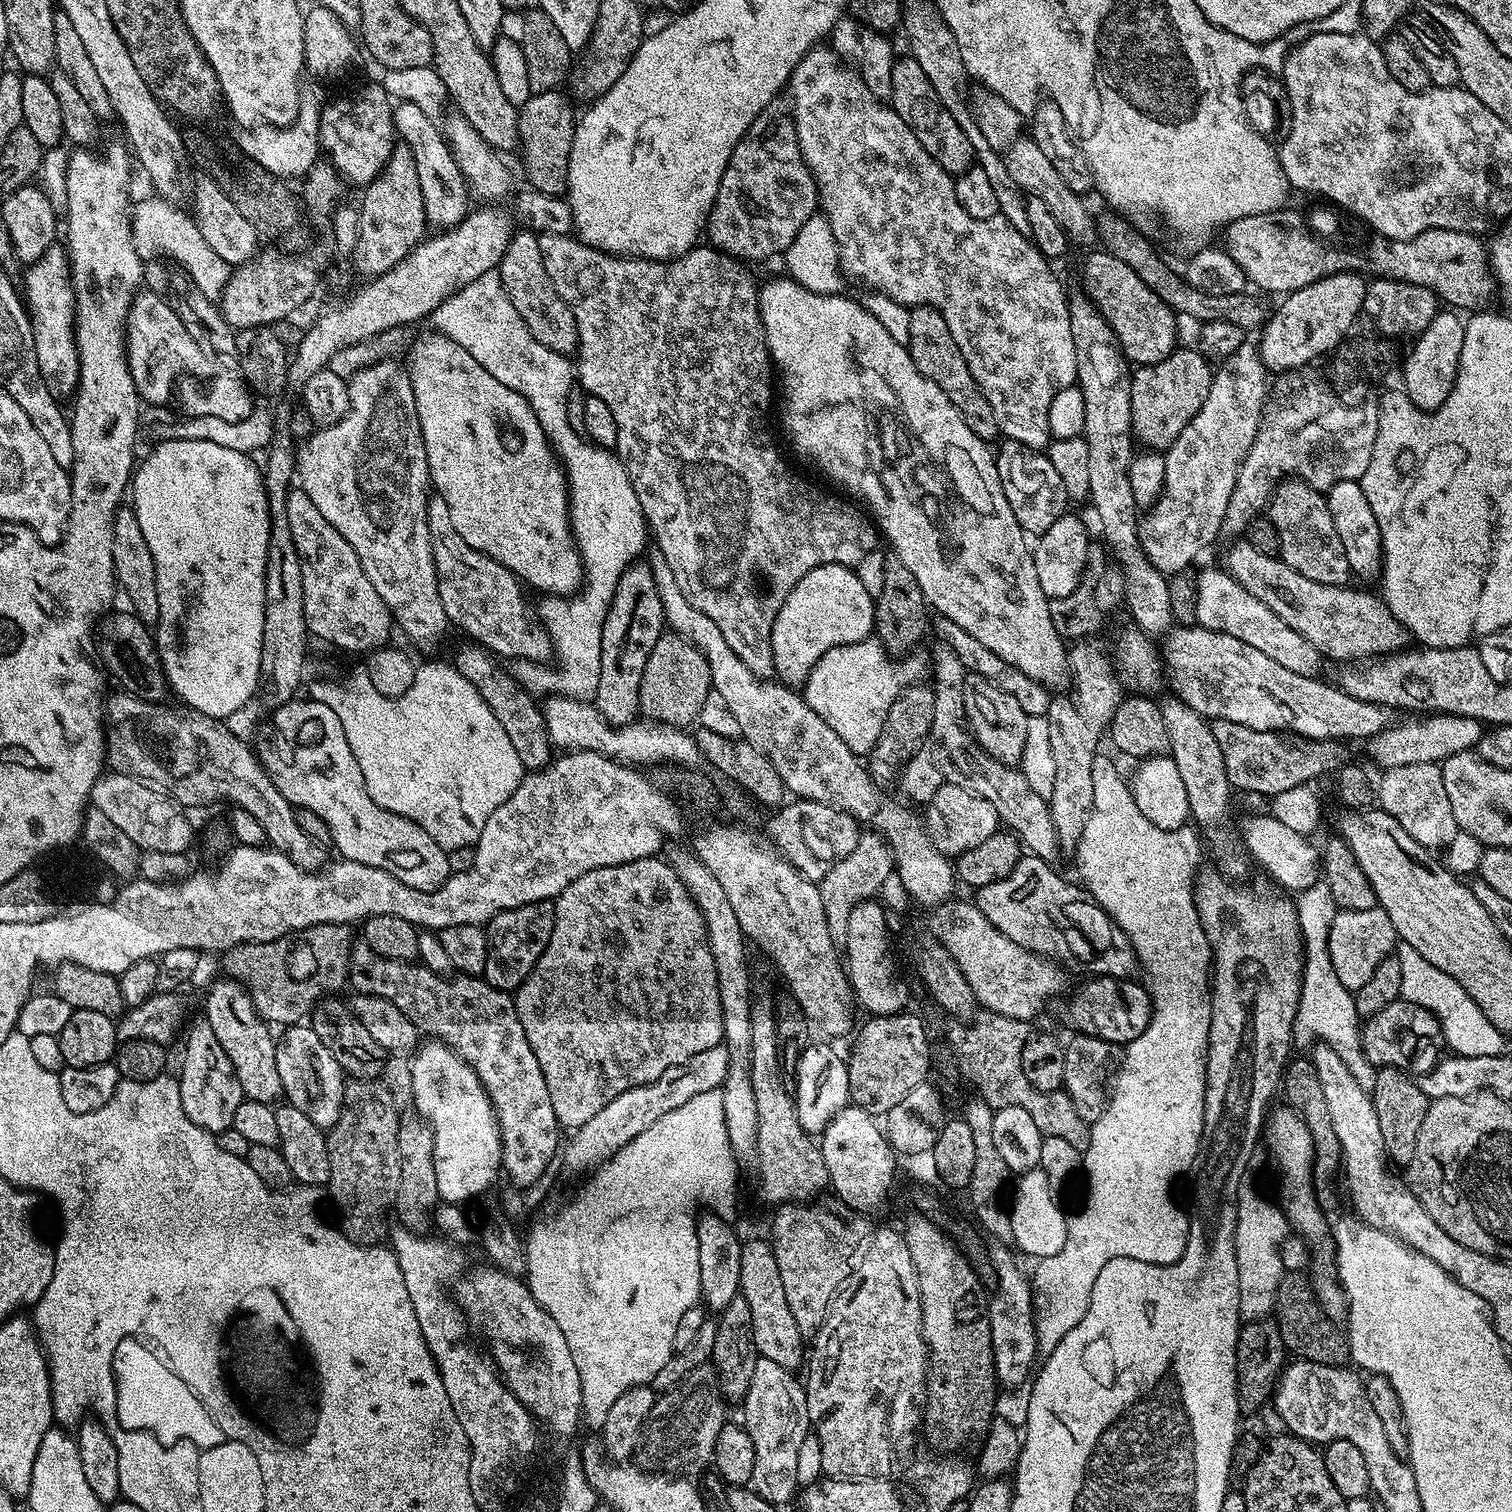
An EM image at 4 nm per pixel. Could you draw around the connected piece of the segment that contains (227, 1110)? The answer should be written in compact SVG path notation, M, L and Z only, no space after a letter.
M200 1022L189 1030L178 1079L182 1110L186 1110L186 1118L190 1118L190 1122L213 1134L232 1127L234 1114L246 1097L230 1058L226 1058L226 1050L222 1050L218 1038L214 1038L214 1030L207 1022Z

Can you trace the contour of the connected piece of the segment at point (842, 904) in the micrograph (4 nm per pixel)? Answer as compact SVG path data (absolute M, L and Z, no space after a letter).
M865 831L854 846L854 850L850 850L850 854L846 854L846 858L838 861L826 874L826 878L818 882L822 906L826 910L826 922L833 937L843 938L846 935L852 906L879 893L884 887L886 878L893 875L892 849L888 847L888 841L884 836L872 832Z

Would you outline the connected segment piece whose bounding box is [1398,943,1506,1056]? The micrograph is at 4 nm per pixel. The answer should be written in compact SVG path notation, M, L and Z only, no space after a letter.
M1401 943L1398 948L1400 964L1402 966L1402 990L1401 997L1426 1010L1430 1010L1440 1023L1440 1028L1444 1032L1445 1045L1457 1056L1499 1056L1504 1051L1506 1037L1494 1027L1482 1014L1482 1010L1466 994L1466 990L1450 974L1438 970L1422 954L1414 950L1414 946Z

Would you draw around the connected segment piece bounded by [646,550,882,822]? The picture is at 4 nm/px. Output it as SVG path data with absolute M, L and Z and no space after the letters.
M659 550L650 552L647 553L646 562L654 574L654 586L658 586L658 598L662 598L667 627L673 633L684 636L705 656L709 663L711 687L722 694L723 700L730 706L734 719L738 721L740 736L770 758L785 789L793 797L833 804L860 822L875 821L876 813L882 808L880 792L876 789L879 787L869 775L861 757L852 752L850 746L846 746L846 742L842 742L842 738L830 730L830 726L826 726L824 719L804 701L799 691L772 678L758 679L750 666L746 666L746 662L742 662L742 658L730 650L726 638L722 638L722 630L714 626L714 621L706 618L702 610L690 606L664 555Z

